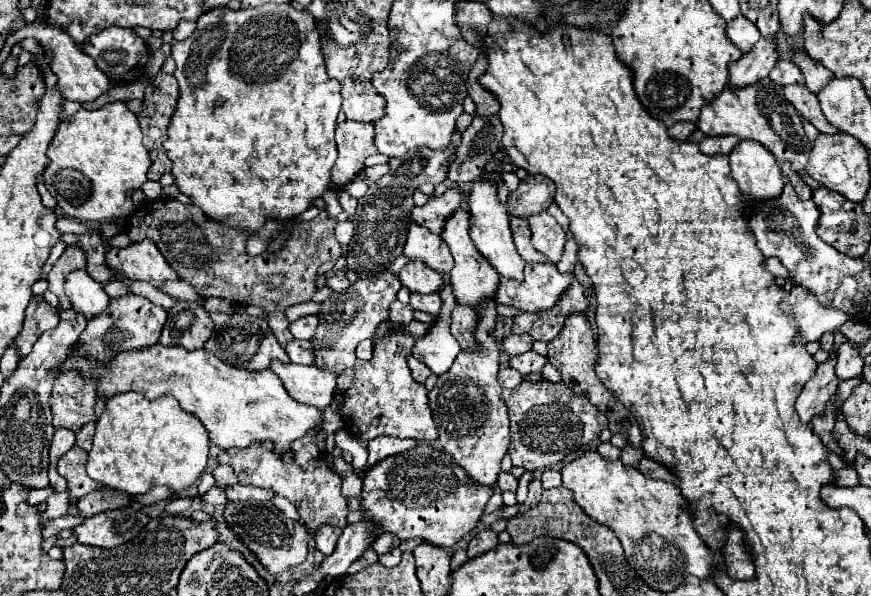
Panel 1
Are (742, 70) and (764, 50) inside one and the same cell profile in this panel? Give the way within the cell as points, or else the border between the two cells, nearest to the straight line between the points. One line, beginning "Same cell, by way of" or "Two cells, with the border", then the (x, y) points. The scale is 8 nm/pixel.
Same cell, by way of (740, 72), (745, 78)

